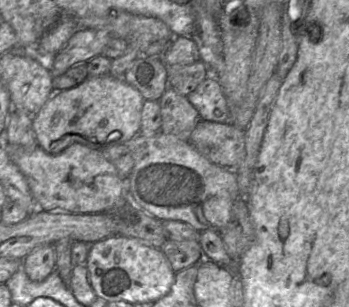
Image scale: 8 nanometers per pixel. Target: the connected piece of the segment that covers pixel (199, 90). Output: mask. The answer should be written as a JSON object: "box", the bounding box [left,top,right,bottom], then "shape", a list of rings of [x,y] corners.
{"box":[186,74,229,123],"shape":[[[213,74],[186,96],[196,108],[200,119],[224,123],[229,121],[229,108],[222,86]]]}

